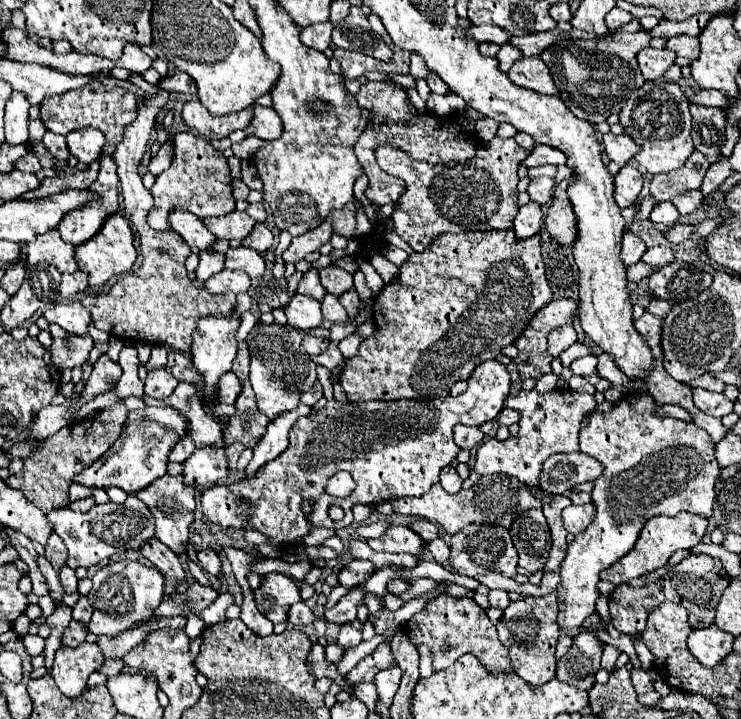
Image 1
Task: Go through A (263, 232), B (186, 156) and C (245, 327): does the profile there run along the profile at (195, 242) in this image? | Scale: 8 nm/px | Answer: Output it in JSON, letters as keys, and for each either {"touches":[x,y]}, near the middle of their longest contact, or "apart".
{"A":"apart","B":{"touches":[183,210]},"C":"apart"}

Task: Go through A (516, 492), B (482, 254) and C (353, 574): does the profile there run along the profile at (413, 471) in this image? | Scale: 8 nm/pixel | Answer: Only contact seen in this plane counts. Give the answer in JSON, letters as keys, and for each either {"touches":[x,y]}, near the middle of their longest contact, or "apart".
{"A":{"touches":[415,496]},"B":{"touches":[399,399]},"C":"apart"}

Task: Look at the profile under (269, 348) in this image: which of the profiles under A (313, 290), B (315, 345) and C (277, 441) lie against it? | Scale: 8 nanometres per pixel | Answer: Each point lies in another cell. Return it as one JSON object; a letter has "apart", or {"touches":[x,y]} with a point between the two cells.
{"A":"apart","B":{"touches":[304,348]},"C":{"touches":[284,412]}}

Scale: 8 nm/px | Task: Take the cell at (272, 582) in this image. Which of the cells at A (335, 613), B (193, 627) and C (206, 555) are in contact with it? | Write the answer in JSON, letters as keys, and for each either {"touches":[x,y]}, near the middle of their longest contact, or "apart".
{"A":"apart","B":"apart","C":"apart"}

